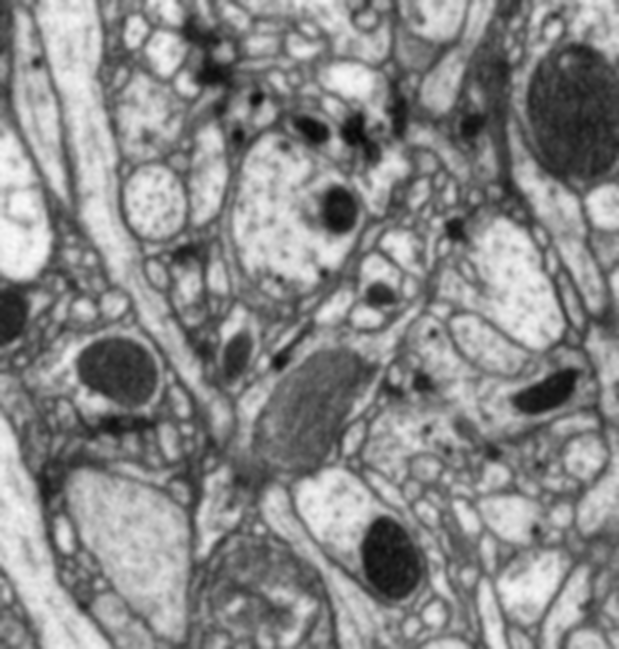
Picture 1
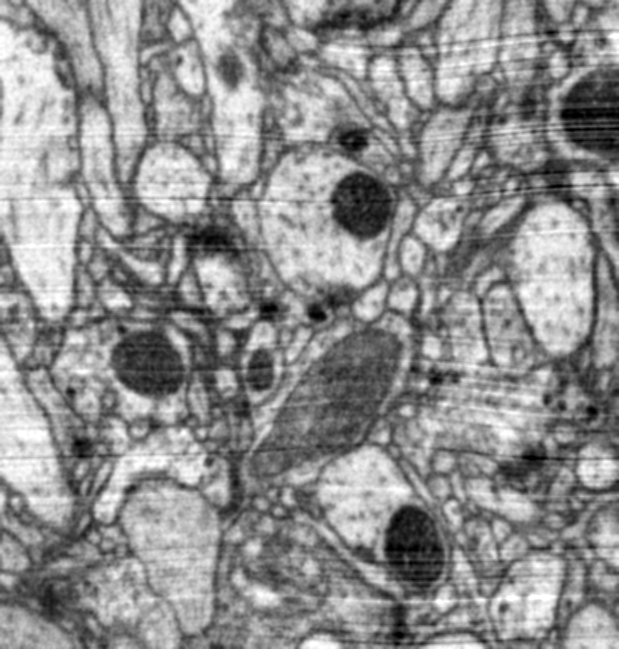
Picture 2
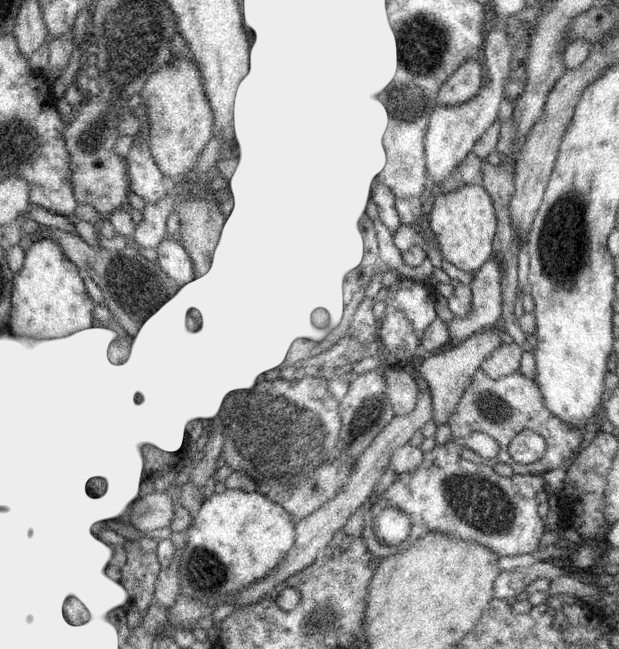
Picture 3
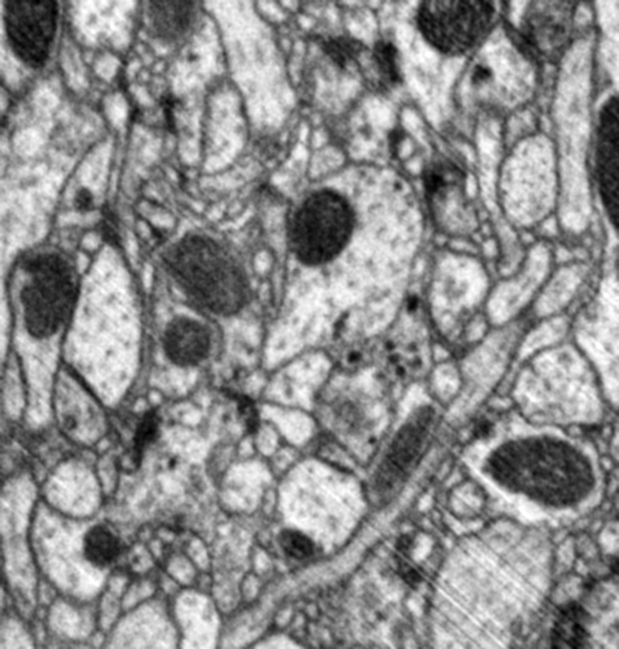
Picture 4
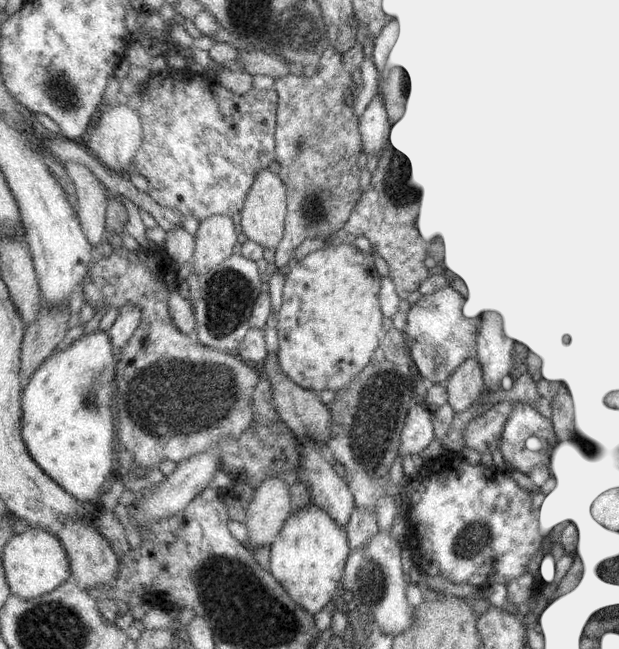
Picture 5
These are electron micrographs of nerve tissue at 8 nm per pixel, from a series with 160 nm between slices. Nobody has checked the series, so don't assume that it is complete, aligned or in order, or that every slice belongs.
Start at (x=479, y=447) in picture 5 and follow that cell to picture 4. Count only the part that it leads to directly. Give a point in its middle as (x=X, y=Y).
(x=552, y=332)

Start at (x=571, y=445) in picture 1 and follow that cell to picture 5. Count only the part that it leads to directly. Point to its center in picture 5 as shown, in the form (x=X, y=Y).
(x=36, y=562)

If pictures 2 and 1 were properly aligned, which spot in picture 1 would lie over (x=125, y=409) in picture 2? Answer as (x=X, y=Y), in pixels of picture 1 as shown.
(x=90, y=412)

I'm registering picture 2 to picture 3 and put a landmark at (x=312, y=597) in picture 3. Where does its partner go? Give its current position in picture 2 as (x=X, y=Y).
(x=298, y=552)

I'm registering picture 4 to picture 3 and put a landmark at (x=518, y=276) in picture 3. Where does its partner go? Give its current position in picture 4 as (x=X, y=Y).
(x=583, y=219)

